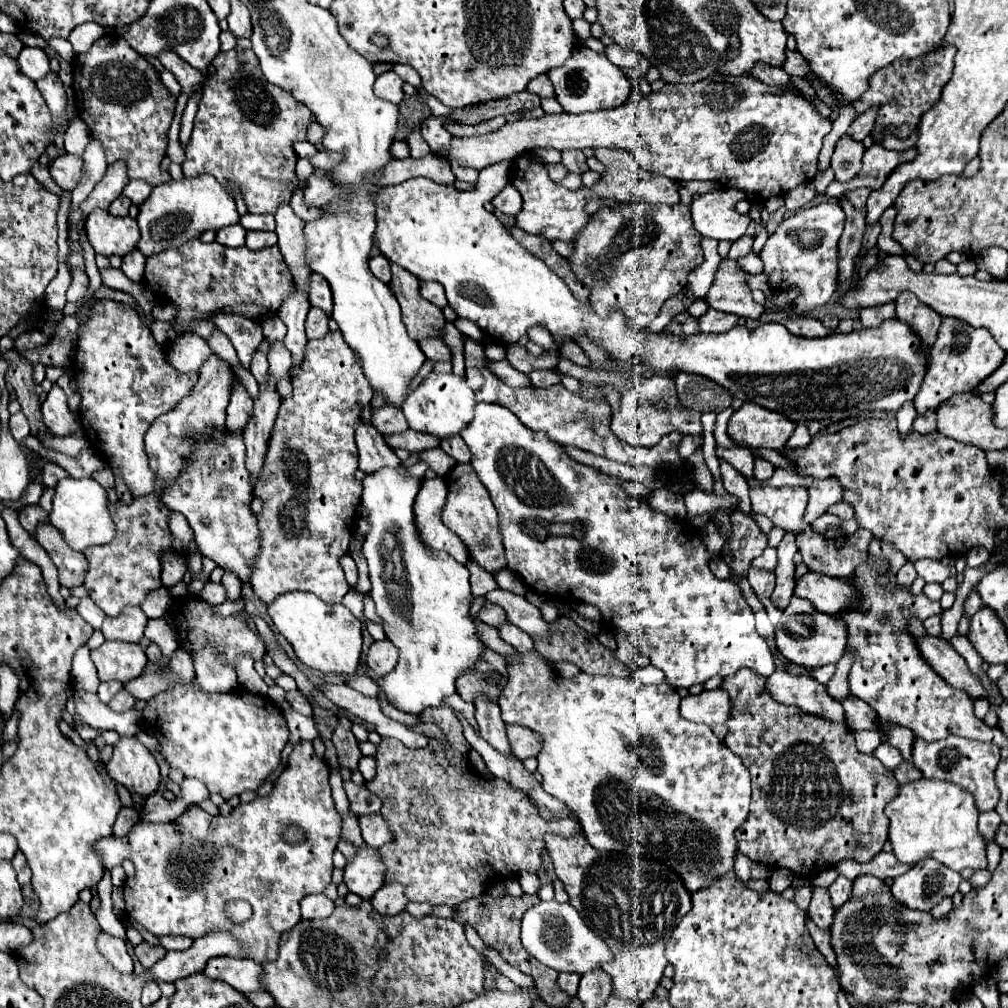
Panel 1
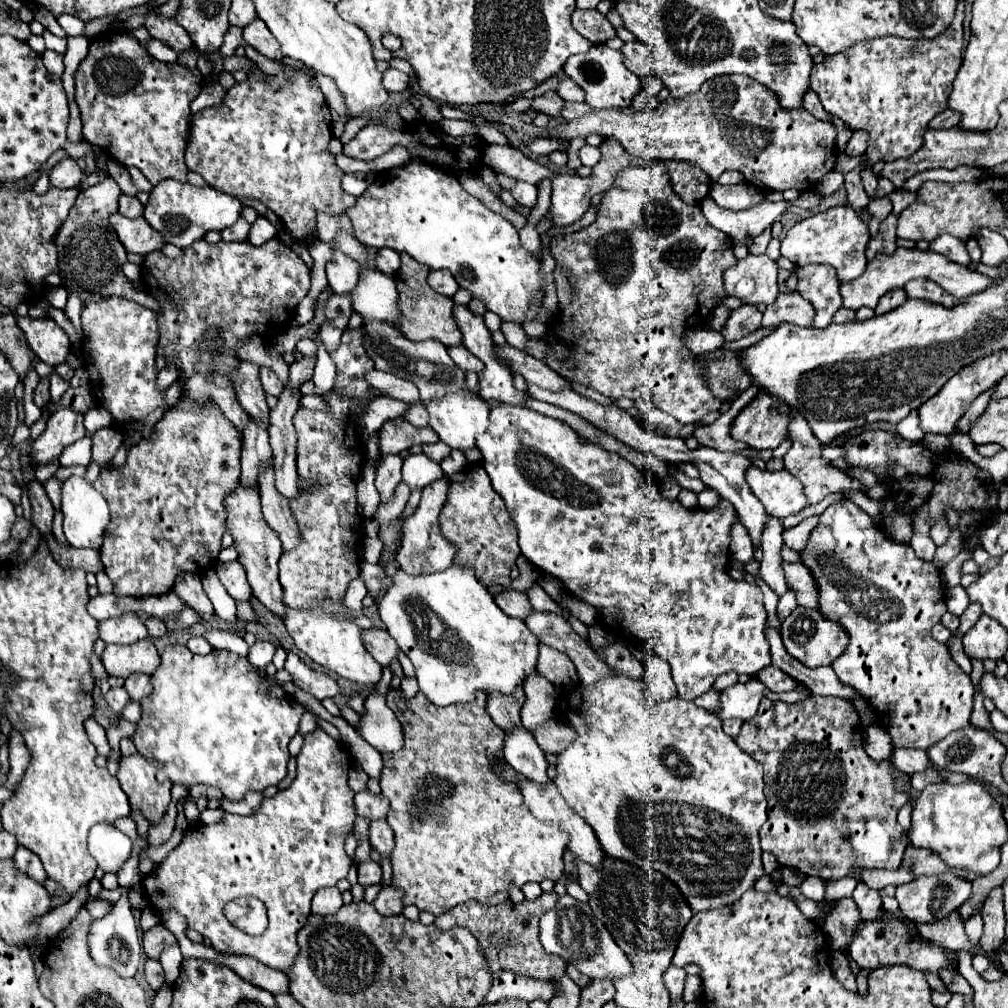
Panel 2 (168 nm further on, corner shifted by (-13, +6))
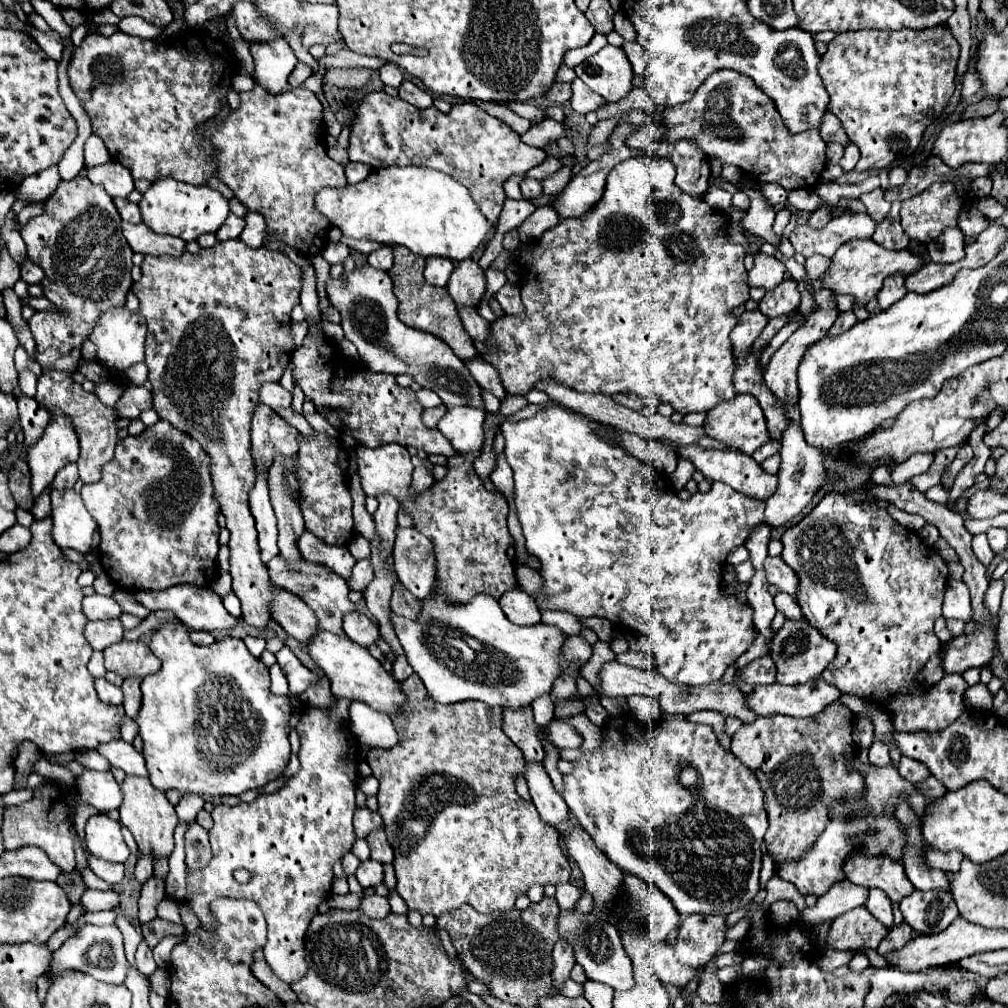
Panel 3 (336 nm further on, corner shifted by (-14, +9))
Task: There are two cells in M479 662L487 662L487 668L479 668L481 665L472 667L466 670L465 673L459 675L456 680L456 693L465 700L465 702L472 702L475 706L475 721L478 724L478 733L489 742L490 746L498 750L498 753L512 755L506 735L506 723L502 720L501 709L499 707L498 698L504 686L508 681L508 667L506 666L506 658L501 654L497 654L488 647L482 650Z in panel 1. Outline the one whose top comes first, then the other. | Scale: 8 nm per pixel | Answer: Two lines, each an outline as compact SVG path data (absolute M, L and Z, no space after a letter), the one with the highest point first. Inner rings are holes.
M484 647L479 662L487 662L487 668L479 668L481 665L477 665L460 674L456 680L456 693L465 702L474 703L478 696L486 696L490 701L497 702L508 681L506 658Z
M478 696L474 706L475 721L477 721L480 736L497 749L498 753L512 755L508 735L506 735L506 723L502 720L499 703L490 701L486 696Z

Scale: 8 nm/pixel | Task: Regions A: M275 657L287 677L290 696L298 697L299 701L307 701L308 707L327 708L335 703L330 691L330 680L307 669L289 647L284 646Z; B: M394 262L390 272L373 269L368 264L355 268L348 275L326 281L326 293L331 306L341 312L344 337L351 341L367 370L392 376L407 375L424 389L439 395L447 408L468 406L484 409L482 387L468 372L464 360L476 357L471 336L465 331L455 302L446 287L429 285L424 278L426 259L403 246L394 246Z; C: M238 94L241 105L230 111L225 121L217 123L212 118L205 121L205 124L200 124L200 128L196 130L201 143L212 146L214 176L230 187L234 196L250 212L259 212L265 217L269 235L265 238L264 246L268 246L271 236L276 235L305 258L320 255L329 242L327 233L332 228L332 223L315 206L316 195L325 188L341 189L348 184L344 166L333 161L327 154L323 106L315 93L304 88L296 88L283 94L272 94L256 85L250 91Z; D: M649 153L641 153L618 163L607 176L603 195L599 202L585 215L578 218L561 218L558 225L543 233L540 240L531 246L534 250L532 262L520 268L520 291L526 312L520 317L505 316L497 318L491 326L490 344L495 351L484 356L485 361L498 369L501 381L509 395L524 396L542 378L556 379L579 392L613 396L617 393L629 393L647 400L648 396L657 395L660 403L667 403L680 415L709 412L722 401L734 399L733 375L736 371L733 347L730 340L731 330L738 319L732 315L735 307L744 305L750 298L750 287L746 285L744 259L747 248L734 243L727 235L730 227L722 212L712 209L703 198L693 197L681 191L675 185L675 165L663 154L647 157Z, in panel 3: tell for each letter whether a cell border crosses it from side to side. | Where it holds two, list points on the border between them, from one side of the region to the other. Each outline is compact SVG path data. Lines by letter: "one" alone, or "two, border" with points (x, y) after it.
A: two, border (320, 676), (316, 684), (309, 686), (298, 697)
B: two, border (389, 273), (392, 293), (397, 300), (397, 317), (412, 328), (434, 334), (463, 360)
C: one
D: one

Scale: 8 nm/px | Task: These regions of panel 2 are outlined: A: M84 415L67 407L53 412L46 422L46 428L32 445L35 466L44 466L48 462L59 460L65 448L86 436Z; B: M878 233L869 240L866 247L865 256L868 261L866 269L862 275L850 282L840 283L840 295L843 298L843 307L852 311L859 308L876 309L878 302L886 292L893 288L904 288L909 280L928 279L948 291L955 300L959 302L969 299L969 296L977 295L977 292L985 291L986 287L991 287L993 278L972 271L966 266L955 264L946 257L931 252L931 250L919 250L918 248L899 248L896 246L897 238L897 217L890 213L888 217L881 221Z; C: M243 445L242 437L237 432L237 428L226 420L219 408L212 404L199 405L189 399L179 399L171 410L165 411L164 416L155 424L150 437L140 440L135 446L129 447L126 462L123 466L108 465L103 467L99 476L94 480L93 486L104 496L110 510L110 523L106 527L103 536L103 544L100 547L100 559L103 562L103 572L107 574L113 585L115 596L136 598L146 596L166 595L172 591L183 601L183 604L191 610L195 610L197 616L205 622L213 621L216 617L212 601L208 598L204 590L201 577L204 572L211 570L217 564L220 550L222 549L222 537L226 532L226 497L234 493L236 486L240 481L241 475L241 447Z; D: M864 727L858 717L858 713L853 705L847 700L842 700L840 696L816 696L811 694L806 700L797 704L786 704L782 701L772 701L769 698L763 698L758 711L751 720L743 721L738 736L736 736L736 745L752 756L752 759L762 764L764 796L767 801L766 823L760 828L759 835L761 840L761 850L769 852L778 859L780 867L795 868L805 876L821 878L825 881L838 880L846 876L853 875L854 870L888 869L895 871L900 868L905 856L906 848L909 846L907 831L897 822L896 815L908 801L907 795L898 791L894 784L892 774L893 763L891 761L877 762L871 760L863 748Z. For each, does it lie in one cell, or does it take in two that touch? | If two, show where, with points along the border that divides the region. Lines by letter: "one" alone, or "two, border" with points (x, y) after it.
A: one
B: two, border (898, 248), (888, 254), (878, 252), (868, 260)
C: two, border (201, 576), (195, 573), (181, 572), (175, 578), (171, 587), (172, 590)
D: one

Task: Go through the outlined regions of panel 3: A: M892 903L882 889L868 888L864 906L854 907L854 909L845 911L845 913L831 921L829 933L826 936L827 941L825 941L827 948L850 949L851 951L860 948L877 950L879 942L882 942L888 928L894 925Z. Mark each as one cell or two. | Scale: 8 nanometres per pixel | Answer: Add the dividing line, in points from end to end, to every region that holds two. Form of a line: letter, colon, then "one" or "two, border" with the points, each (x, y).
A: two, border (864, 905), (875, 918), (887, 928)

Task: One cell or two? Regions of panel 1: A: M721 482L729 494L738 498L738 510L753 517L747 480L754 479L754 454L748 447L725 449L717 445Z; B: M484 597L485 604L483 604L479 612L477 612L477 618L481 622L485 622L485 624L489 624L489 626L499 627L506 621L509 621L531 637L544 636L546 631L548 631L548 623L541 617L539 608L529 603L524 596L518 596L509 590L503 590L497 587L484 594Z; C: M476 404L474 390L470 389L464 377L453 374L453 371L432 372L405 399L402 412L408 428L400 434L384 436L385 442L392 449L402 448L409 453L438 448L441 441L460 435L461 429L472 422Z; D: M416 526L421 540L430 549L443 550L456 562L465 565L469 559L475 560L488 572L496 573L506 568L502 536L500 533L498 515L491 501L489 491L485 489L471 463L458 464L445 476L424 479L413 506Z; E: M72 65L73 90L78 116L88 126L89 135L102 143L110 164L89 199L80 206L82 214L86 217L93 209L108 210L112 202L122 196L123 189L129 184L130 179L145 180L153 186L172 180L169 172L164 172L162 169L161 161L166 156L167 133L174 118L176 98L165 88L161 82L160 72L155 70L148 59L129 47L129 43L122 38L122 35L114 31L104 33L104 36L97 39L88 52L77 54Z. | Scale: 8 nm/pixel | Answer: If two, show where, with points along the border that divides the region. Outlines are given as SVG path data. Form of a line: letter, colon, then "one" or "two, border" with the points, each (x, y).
A: two, border (718, 457), (728, 461), (746, 480)
B: two, border (485, 601), (496, 603), (505, 612), (507, 620)
C: two, border (408, 428), (411, 427), (432, 434), (442, 440)
D: two, border (443, 477), (442, 480), (446, 486), (447, 494), (440, 517), (464, 544), (470, 558)
E: two, border (110, 165), (117, 160), (122, 160), (125, 163), (127, 175), (130, 178)

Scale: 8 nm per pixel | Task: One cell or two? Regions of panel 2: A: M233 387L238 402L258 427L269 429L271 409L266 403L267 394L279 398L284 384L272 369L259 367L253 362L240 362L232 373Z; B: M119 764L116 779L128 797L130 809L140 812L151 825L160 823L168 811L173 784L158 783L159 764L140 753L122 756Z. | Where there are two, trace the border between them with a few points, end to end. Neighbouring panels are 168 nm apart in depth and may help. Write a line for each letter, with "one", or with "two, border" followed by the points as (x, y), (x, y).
A: two, border (260, 367), (258, 370), (259, 381), (266, 395)
B: one

